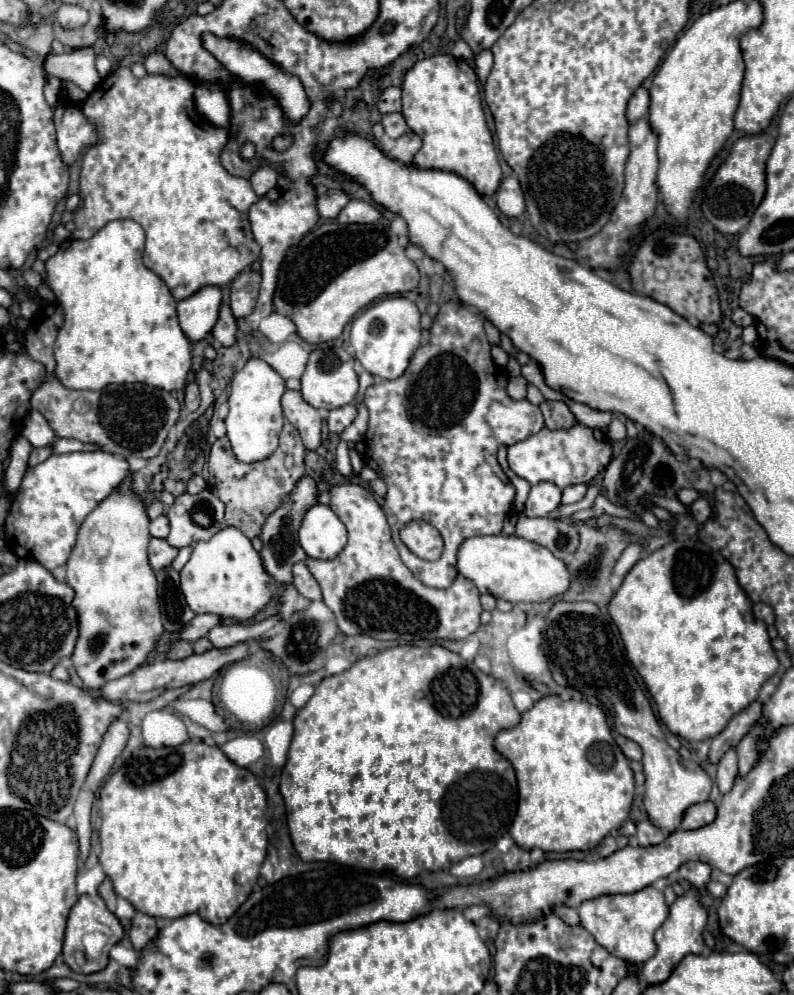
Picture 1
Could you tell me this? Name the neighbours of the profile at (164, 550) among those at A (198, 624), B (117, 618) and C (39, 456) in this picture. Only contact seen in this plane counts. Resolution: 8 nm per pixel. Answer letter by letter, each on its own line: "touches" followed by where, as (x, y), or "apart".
A: apart
B: touches (148, 556)
C: apart

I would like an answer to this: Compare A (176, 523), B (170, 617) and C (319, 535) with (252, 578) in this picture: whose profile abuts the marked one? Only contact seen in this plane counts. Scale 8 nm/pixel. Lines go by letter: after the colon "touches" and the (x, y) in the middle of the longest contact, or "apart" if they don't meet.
A: touches (211, 537)
B: touches (183, 595)
C: apart

